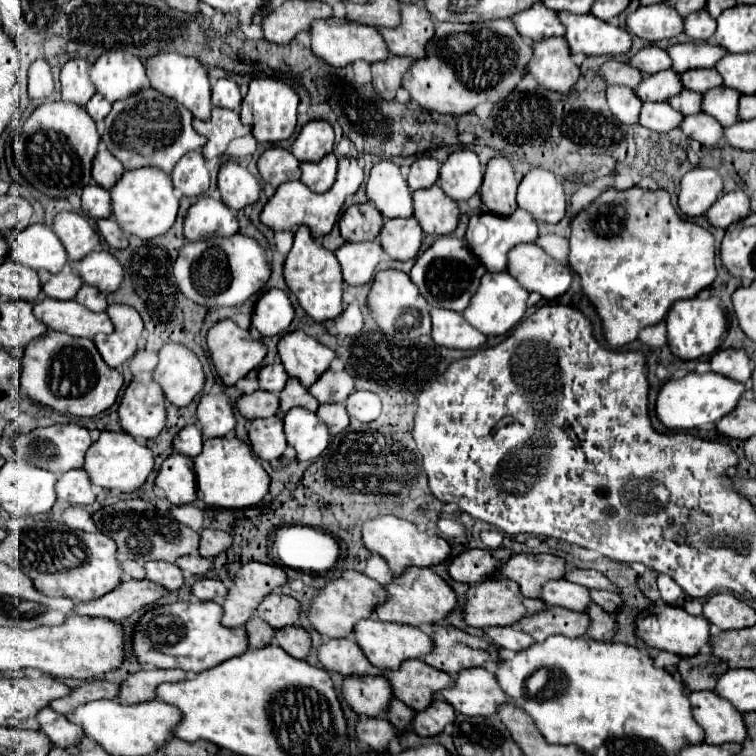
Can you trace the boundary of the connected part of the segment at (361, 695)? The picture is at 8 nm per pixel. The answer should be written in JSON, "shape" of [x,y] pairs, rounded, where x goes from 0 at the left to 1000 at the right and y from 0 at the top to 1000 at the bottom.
{"shape":[[[462,894],[454,902],[459,931],[480,947],[507,947],[520,926],[517,905],[509,894]]]}

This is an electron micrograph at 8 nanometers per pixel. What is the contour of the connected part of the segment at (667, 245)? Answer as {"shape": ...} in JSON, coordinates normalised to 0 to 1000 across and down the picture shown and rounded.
{"shape":[[[803,251],[779,275],[755,294],[755,336],[753,352],[769,368],[769,381],[795,421],[800,450],[808,460],[827,458],[843,447],[843,439],[880,423],[885,407],[896,397],[919,394],[930,381],[940,378],[946,357],[946,317],[938,304],[898,286],[880,251]]]}

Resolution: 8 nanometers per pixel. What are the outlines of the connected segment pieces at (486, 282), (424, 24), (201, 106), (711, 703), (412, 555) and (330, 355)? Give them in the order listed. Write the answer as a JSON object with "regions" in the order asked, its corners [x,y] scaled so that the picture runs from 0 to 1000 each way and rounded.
{"regions":[[[[642,360],[636,368],[636,381],[626,389],[626,397],[620,399],[620,407],[615,407],[612,418],[620,429],[626,429],[631,437],[636,437],[642,444],[663,444],[671,442],[679,431],[687,429],[687,423],[694,415],[694,397],[700,386],[692,384],[681,368],[673,365],[673,360]]],[[[533,5],[528,37],[501,37],[515,69],[546,79],[562,77],[562,63],[575,42],[575,26],[554,5]]],[[[208,71],[202,77],[194,79],[194,101],[200,114],[213,122],[216,127],[224,127],[229,132],[234,132],[237,138],[242,138],[258,156],[263,159],[276,159],[279,153],[279,114],[276,114],[276,103],[271,90],[250,74],[239,74],[239,71]]],[[[940,913],[914,915],[911,926],[917,934],[917,950],[933,966],[933,981],[956,984],[985,979],[983,944],[975,942],[964,926]]],[[[501,683],[488,688],[480,696],[480,717],[483,717],[483,725],[507,735],[515,743],[520,759],[525,762],[544,749],[578,749],[597,735],[597,722],[591,714],[586,714],[578,706],[557,704],[546,690],[530,688],[525,683]]],[[[398,437],[372,444],[366,463],[377,492],[382,497],[390,497],[403,513],[419,505],[419,500],[435,487],[435,479],[443,474],[440,463]]]]}

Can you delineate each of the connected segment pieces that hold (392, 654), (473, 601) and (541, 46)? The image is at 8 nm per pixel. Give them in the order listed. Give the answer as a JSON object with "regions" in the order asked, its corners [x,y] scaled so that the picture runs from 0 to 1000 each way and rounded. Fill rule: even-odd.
{"regions":[[[[496,815],[478,820],[470,828],[470,847],[488,870],[488,876],[504,886],[525,886],[530,876],[541,870],[557,870],[573,860],[573,844],[552,828],[533,828],[520,823],[504,823]]],[[[649,765],[620,778],[612,817],[620,828],[631,828],[631,831],[679,828],[684,825],[684,820],[689,820],[689,815],[700,815],[700,810],[716,810],[716,804],[724,804],[724,799],[718,794],[689,788],[684,770],[671,767],[671,765]]],[[[724,50],[708,56],[705,77],[697,93],[718,116],[731,122],[753,122],[769,101],[766,87],[755,79],[747,50]]]]}

